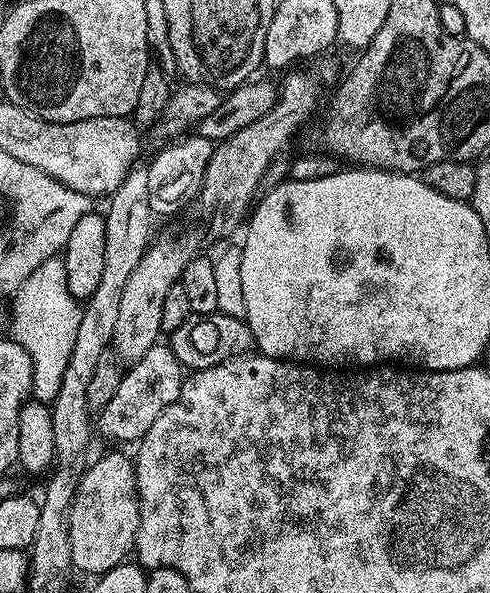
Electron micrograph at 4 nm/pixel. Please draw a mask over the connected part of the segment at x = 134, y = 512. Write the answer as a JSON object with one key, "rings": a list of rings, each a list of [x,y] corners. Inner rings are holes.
{"rings":[[[106,453],[83,473],[70,505],[72,566],[82,573],[101,575],[123,564],[134,553],[140,527],[140,503],[134,462],[122,453]]]}

